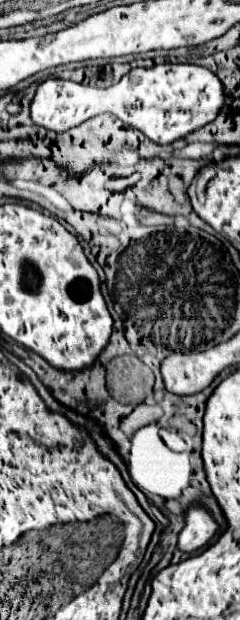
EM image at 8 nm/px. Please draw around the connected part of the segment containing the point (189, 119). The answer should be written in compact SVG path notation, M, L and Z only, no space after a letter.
M160 64L152 68L134 68L118 84L104 90L70 80L48 78L36 90L30 104L30 118L46 130L66 132L88 118L112 112L122 122L144 132L156 144L172 144L212 122L222 106L222 82L214 72L196 64Z

